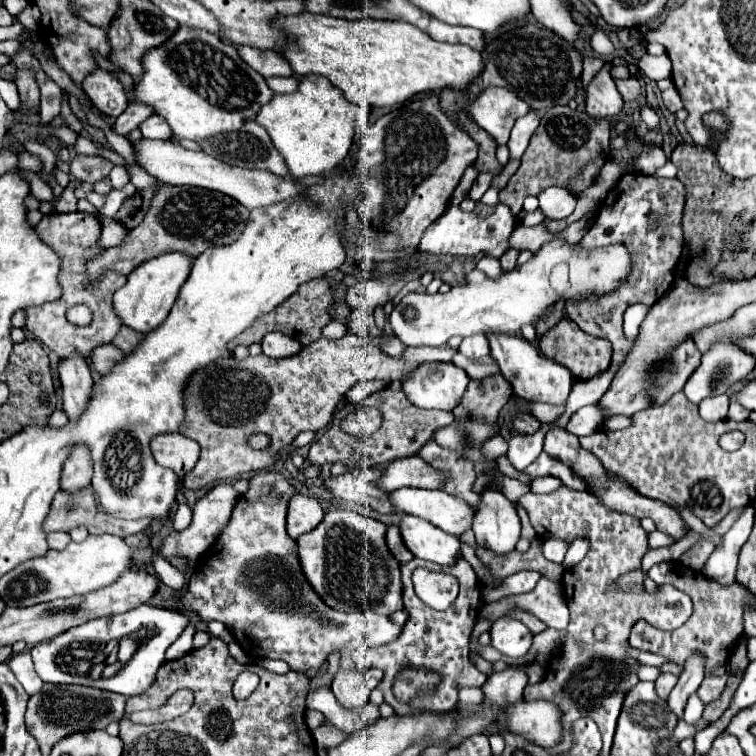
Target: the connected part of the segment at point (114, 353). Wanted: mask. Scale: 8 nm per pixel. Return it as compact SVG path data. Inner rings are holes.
M106 343L106 345L98 345L94 351L92 351L92 359L90 359L90 367L94 373L102 375L102 373L108 373L108 369L112 369L118 359L122 359L122 351L118 347L114 347L112 343Z

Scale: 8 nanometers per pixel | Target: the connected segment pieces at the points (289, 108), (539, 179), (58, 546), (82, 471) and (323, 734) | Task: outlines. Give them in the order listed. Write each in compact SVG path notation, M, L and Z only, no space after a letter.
M308 75L300 81L298 91L288 95L274 95L258 115L256 123L262 125L272 137L274 147L280 151L294 179L308 175L332 173L348 155L354 139L354 115L362 109L348 103L342 91L330 85L322 75Z
M566 105L552 107L542 117L538 131L530 139L530 145L522 155L520 169L500 191L500 201L510 205L512 213L518 215L522 211L522 201L526 195L538 195L550 185L566 187L570 177L574 177L584 163L588 163L596 155L610 155L610 129L612 125L608 119L592 119L588 113L570 109Z
M48 533L46 539L48 539L48 547L56 549L56 551L62 551L70 543L70 535L68 533Z
M80 445L74 449L74 453L70 453L70 457L62 469L60 489L70 495L78 493L90 485L90 477L92 477L90 453L86 453L86 447Z
M328 723L320 725L318 729L314 729L314 743L316 743L318 749L326 749L330 745L338 745L338 743L344 741L344 737L346 737L344 731L340 731L338 727L328 725Z

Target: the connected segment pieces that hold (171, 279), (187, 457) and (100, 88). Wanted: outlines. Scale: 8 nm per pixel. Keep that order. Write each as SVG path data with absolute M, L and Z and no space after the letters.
M180 251L164 253L160 257L148 259L142 265L138 265L128 275L126 285L114 293L114 309L116 309L118 317L122 319L122 323L140 333L148 333L148 331L156 329L168 317L168 313L178 297L180 287L184 285L184 281L190 275L190 269L192 269L190 255L180 253Z
M166 433L154 437L150 443L152 455L158 465L172 469L182 479L198 461L200 445L182 433Z
M100 67L82 81L82 89L90 97L92 107L108 117L116 119L128 107L126 91L120 81Z

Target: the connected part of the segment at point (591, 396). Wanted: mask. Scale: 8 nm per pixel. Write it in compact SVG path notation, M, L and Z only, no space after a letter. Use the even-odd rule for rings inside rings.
M610 369L598 373L596 377L588 379L588 381L576 381L572 391L570 391L570 397L568 397L568 407L566 407L566 413L556 421L556 425L566 425L570 415L584 407L584 405L592 405L592 403L598 403L602 393L608 391L610 383L614 379L614 373Z

